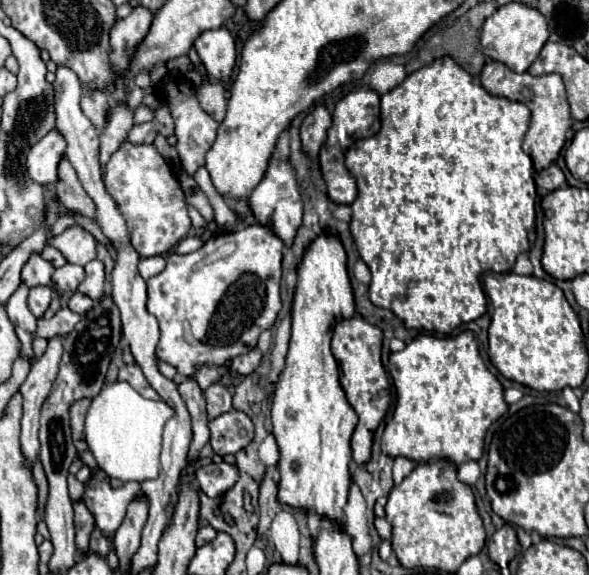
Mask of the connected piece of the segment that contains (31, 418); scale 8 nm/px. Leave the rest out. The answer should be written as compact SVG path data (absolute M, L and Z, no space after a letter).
M53 338L49 340L47 352L37 358L37 364L31 368L29 376L21 384L21 394L23 394L23 420L21 420L21 450L29 462L37 458L39 450L39 440L37 440L37 430L39 430L39 408L43 400L47 398L47 392L51 390L51 384L55 380L55 372L59 370L59 356L63 352L61 346L63 338Z

